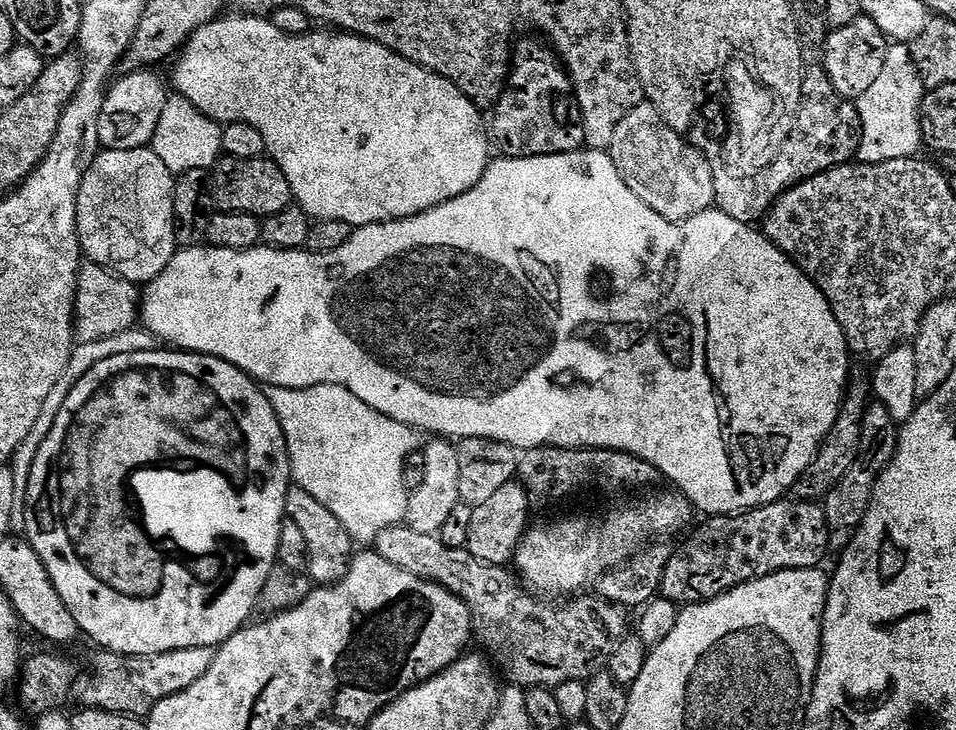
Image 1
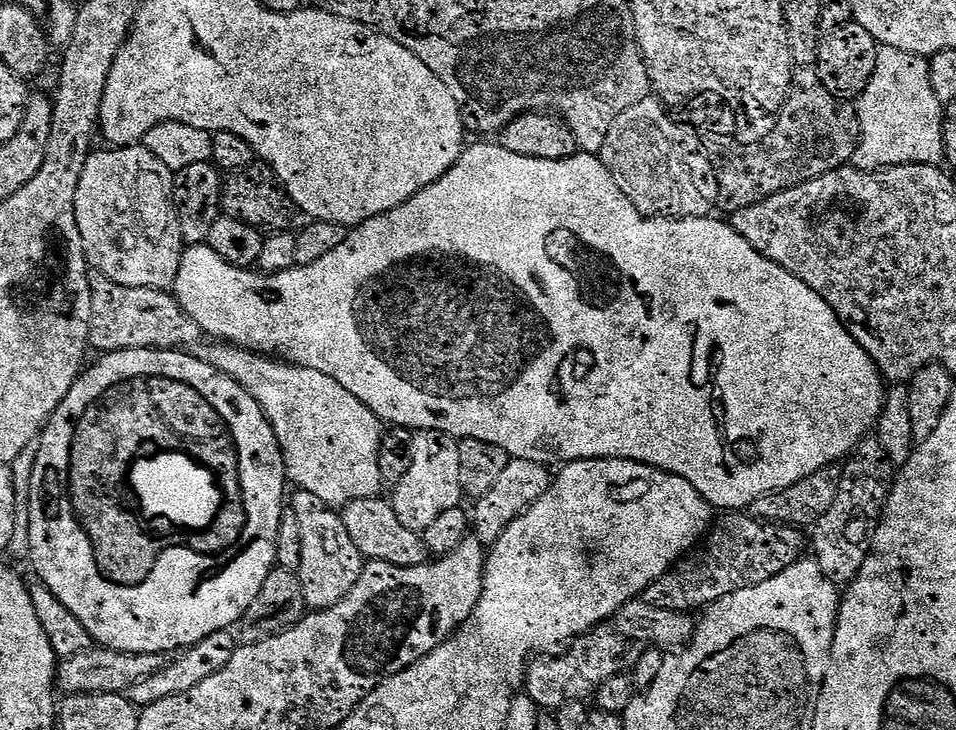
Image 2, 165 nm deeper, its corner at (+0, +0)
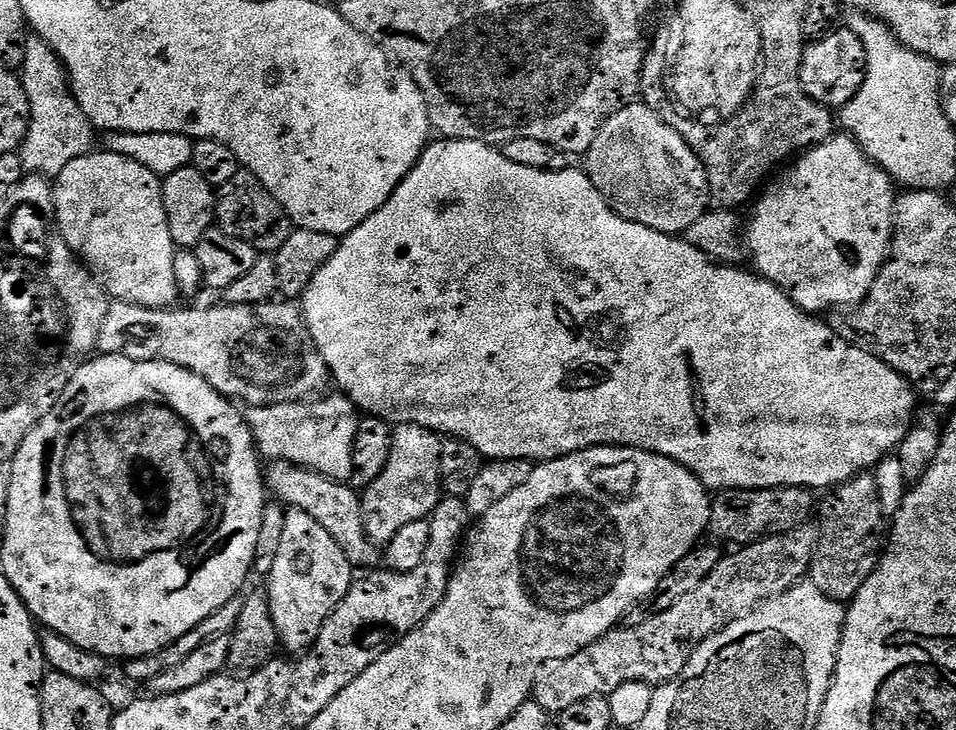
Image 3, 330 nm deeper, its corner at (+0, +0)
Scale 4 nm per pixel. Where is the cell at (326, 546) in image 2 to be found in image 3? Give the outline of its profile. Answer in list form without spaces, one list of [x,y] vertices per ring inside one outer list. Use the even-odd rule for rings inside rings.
[[[289,508],[283,513],[284,525],[280,528],[280,545],[276,548],[276,557],[272,560],[272,569],[268,572],[268,588],[266,595],[268,605],[274,622],[274,630],[277,634],[284,632],[309,632],[315,634],[322,630],[322,626],[338,610],[338,606],[346,598],[346,594],[351,590],[354,583],[354,566],[348,561],[348,556],[314,518],[298,510]]]

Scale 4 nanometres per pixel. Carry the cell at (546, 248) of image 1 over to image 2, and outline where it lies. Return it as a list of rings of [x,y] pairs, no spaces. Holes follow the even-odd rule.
[[[480,142],[465,147],[460,156],[454,162],[452,169],[443,178],[436,180],[430,186],[414,194],[402,206],[390,210],[381,216],[370,218],[365,224],[353,227],[348,236],[338,246],[338,250],[330,250],[326,258],[318,258],[318,262],[309,264],[297,264],[288,272],[261,272],[239,268],[230,262],[226,262],[214,250],[209,248],[207,243],[197,244],[189,247],[184,253],[178,278],[174,285],[174,295],[180,301],[180,307],[195,324],[200,327],[205,337],[216,342],[225,344],[236,344],[239,348],[246,348],[249,352],[257,352],[269,358],[279,358],[289,364],[296,364],[299,368],[318,370],[321,374],[330,374],[338,386],[346,386],[358,402],[362,402],[375,416],[385,425],[397,424],[400,428],[412,428],[416,432],[444,432],[447,436],[455,436],[461,441],[477,440],[478,442],[489,443],[490,446],[498,447],[513,460],[525,459],[526,462],[536,462],[545,466],[563,466],[571,464],[573,460],[633,460],[639,464],[649,464],[651,468],[660,468],[675,476],[686,478],[706,498],[713,509],[728,508],[724,510],[744,510],[749,504],[753,504],[758,498],[772,496],[782,491],[783,488],[794,486],[802,482],[808,476],[815,476],[823,473],[827,464],[839,465],[845,458],[851,457],[862,441],[875,429],[876,423],[880,421],[880,411],[884,409],[884,397],[886,395],[886,381],[881,376],[876,364],[858,346],[858,342],[846,330],[846,326],[834,314],[834,310],[827,305],[806,282],[802,282],[794,274],[790,274],[782,266],[766,259],[742,234],[738,234],[731,223],[724,224],[717,218],[693,218],[691,220],[674,220],[671,218],[645,218],[638,209],[618,190],[618,182],[606,170],[606,166],[600,161],[596,154],[577,154],[568,156],[565,160],[543,160],[542,158],[526,158],[522,154],[514,154],[504,148],[503,143],[488,144],[492,142]]]

